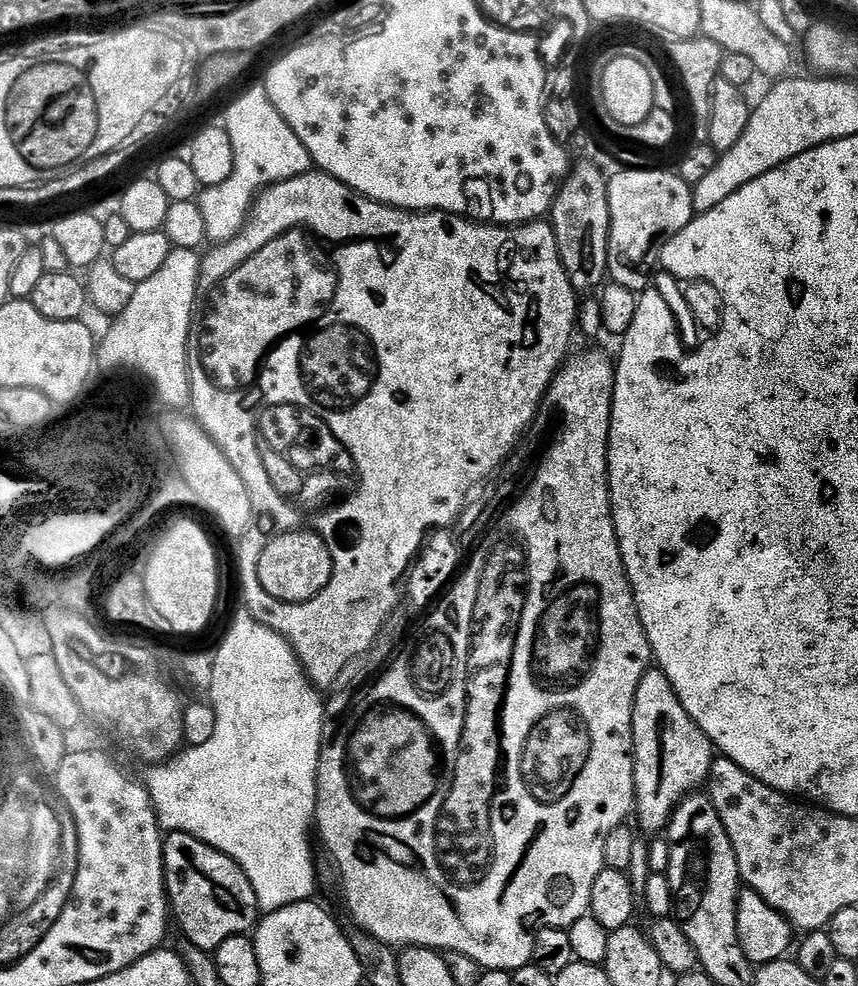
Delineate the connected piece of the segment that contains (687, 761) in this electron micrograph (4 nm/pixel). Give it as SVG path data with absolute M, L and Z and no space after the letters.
M659 670L644 673L632 699L632 758L634 816L644 824L667 825L673 809L707 781L712 768L712 741L688 717L670 682Z

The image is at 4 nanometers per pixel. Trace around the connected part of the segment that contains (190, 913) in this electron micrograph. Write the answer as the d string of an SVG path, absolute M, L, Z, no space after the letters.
M169 832L164 838L164 885L168 887L168 902L171 915L180 923L183 939L189 940L203 952L215 953L222 942L231 936L242 936L255 929L262 913L258 906L258 898L254 894L254 886L250 886L250 878L226 854L214 850L206 842L194 838L190 834Z

